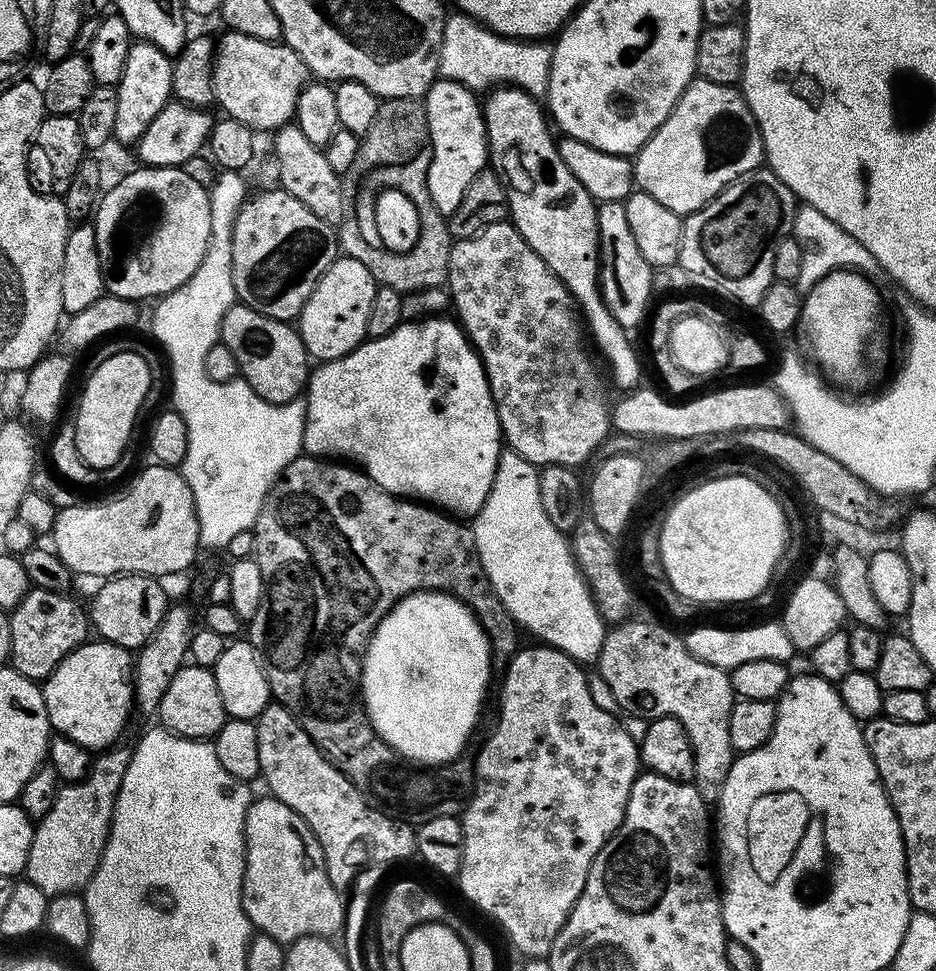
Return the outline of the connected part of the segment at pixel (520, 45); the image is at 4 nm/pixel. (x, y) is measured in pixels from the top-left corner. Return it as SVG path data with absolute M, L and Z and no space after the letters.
M456 10L445 19L442 30L439 75L453 80L477 94L487 93L497 86L520 88L536 100L543 101L550 86L552 48L543 39L511 40L500 36L474 18Z

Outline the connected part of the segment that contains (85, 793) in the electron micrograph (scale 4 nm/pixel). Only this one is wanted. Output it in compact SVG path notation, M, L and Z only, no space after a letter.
M113 746L97 751L92 766L84 777L65 783L60 793L54 798L54 806L50 806L50 814L43 816L35 825L24 872L29 882L38 886L38 890L42 890L50 898L67 892L79 893L87 888L92 875L98 870L104 847L108 841L108 831L112 828L112 816L116 813L118 790L122 786L122 778L130 766L132 757L131 747L120 747Z

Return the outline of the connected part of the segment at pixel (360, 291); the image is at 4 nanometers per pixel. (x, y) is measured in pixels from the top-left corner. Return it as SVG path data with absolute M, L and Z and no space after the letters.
M341 255L327 268L298 317L300 337L313 361L340 360L364 343L368 336L366 317L377 287L370 270L349 256Z

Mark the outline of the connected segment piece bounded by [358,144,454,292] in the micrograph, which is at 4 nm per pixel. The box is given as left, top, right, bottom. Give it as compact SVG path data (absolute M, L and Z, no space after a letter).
M425 145L420 148L418 154L412 156L404 163L387 164L375 167L359 181L358 188L364 192L379 193L386 188L396 188L406 193L410 202L414 203L419 218L419 234L414 246L409 250L412 254L412 270L410 270L410 288L408 292L416 292L419 289L443 287L448 280L450 250L454 243L454 237L449 232L448 221L445 215L434 206L430 198L429 168L432 161L432 147Z

